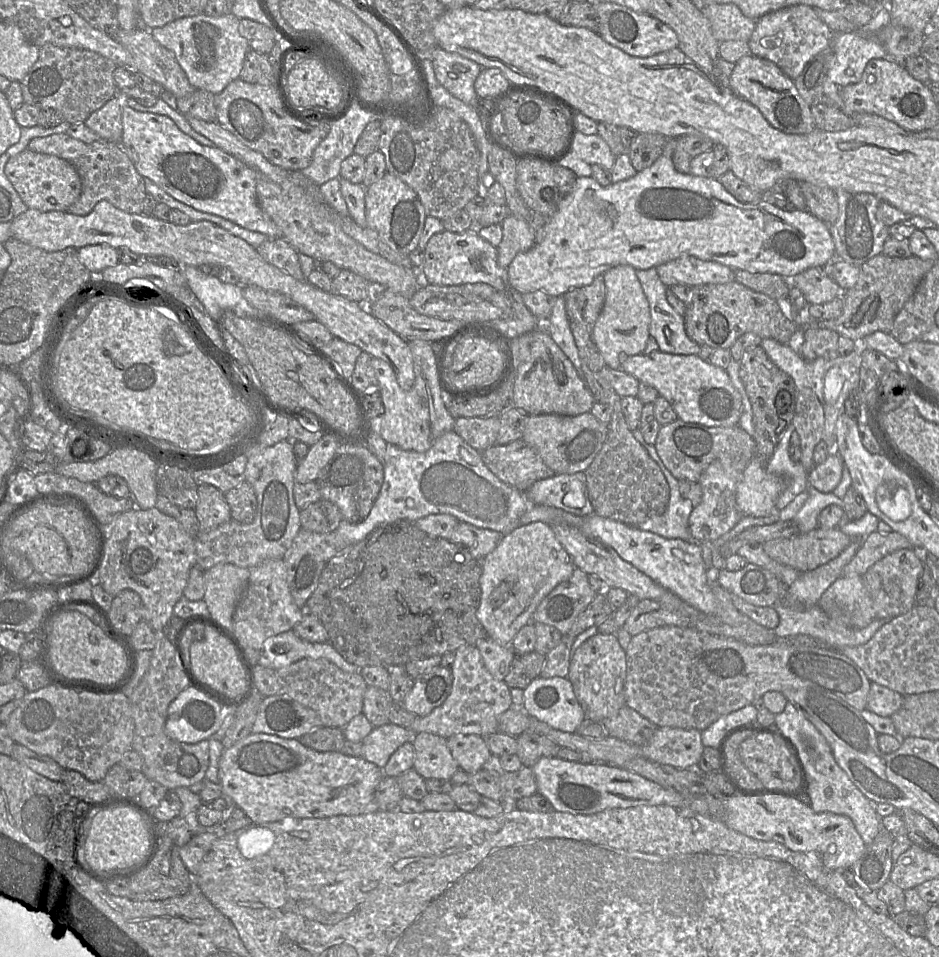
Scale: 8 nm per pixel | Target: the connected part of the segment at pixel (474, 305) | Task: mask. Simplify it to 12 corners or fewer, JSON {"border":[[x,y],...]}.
{"border":[[422,283],[409,299],[419,314],[466,322],[505,318],[486,284]]}

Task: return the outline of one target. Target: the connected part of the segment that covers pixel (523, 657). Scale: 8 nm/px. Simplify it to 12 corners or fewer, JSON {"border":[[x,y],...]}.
{"border":[[516,654],[504,681],[525,691],[540,677],[547,655]]}

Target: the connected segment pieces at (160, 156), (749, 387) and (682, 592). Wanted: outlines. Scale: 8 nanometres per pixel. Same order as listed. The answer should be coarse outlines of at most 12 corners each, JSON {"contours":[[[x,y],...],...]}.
{"contours":[[[123,105],[120,144],[175,199],[283,238],[260,173]],[[759,345],[740,360],[756,455],[766,464],[795,415],[794,380]],[[596,514],[580,530],[707,616],[698,543]]]}

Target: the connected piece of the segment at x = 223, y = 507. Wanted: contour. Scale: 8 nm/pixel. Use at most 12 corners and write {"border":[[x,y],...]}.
{"border":[[198,486],[200,533],[232,519],[225,493]]}

